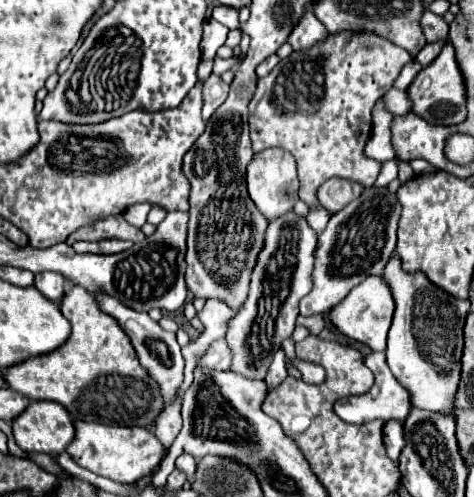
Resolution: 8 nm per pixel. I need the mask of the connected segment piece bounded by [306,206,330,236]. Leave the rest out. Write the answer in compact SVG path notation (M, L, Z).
M316 206L314 210L310 210L310 214L308 214L308 222L310 222L310 228L314 228L316 230L316 234L320 236L322 234L322 230L326 228L326 222L328 222L328 218L330 218L330 214L322 208L322 206Z

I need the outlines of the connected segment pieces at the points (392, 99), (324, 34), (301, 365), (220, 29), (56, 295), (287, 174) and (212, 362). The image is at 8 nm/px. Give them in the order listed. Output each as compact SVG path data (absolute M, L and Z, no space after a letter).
M392 88L386 94L386 104L388 104L390 112L394 112L394 114L408 114L412 110L412 100L408 98L406 92L402 92L398 88Z
M308 10L302 20L298 22L298 26L292 30L288 44L294 50L310 50L310 46L316 46L318 42L324 42L328 38L328 30L322 26L322 22L318 22L318 18L314 16L312 10Z
M294 356L292 360L286 360L286 366L296 368L302 374L302 380L310 384L320 384L325 379L325 370L317 364L303 361Z
M208 18L204 22L204 36L202 36L202 44L200 44L202 58L214 58L216 50L220 46L224 46L224 42L226 42L226 34L228 34L226 26L216 22L214 18Z
M42 272L42 274L36 274L36 280L34 280L34 286L52 302L60 302L62 296L64 296L64 278L62 274L54 274L54 272Z
M270 148L252 158L248 164L248 194L254 200L256 208L266 218L278 218L278 214L286 214L298 202L298 176L296 176L296 162L290 152L280 148Z
M216 340L206 352L206 356L198 362L198 366L210 366L212 370L228 370L230 362L232 362L232 354L230 348L226 346L226 340Z

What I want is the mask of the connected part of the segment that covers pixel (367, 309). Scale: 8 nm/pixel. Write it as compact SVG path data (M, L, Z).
M370 276L362 284L358 284L338 306L334 306L334 310L330 312L330 320L348 338L358 340L372 350L386 350L386 336L392 324L392 314L394 298L390 294L390 286L386 286L382 276Z

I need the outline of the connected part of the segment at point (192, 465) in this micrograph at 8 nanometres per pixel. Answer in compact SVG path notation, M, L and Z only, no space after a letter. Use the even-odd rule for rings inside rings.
M190 454L178 456L176 458L176 468L180 468L188 476L188 480L190 480L194 476L194 472L196 472L196 460L194 460L194 456L190 456Z

